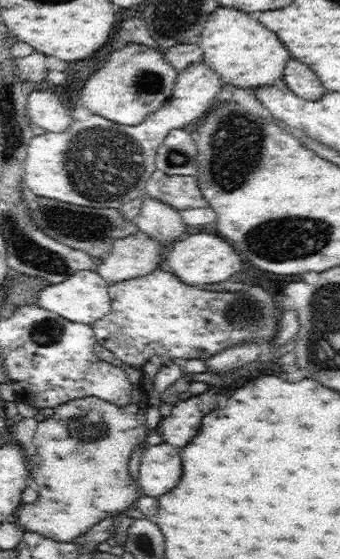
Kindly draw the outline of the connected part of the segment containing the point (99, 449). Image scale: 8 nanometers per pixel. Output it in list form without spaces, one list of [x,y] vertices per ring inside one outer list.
[[[97,343],[94,353],[101,361],[125,370],[132,383],[131,401],[119,407],[94,396],[77,398],[43,413],[32,443],[35,453],[29,456],[29,470],[39,490],[37,503],[21,502],[16,519],[26,531],[34,531],[59,542],[81,540],[88,529],[102,519],[126,513],[141,495],[137,479],[129,474],[129,460],[135,445],[149,435],[145,424],[148,396],[141,387],[143,370],[123,363]]]

